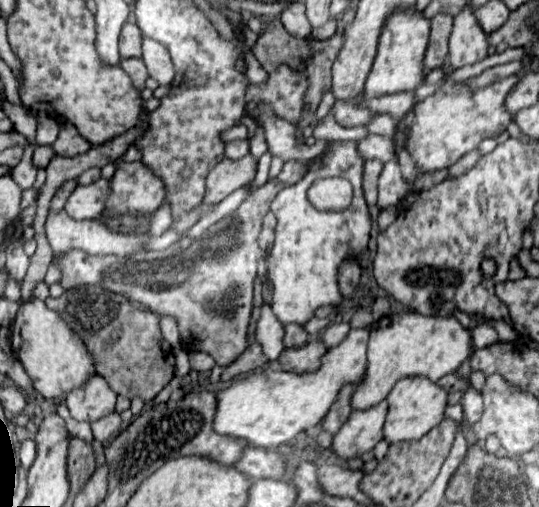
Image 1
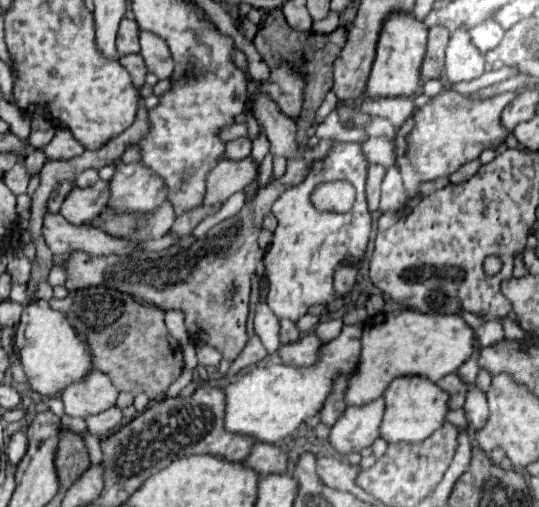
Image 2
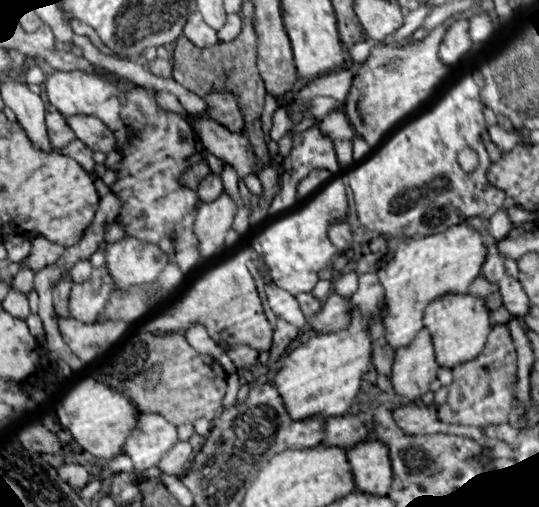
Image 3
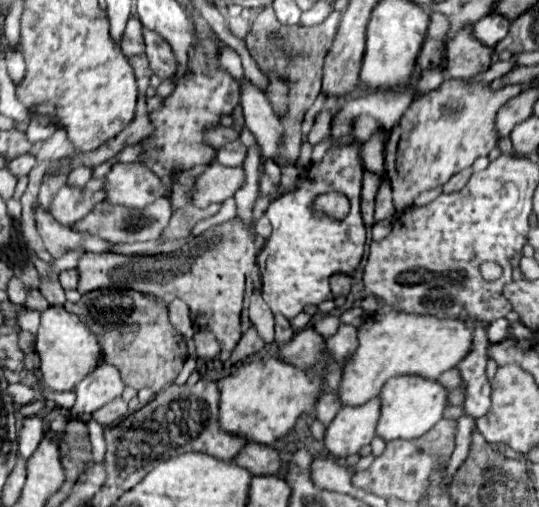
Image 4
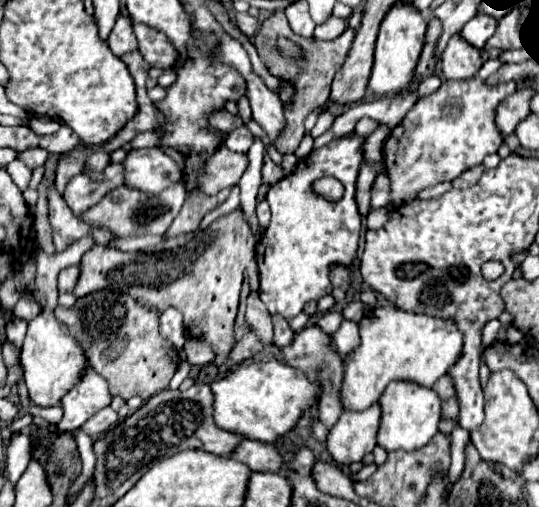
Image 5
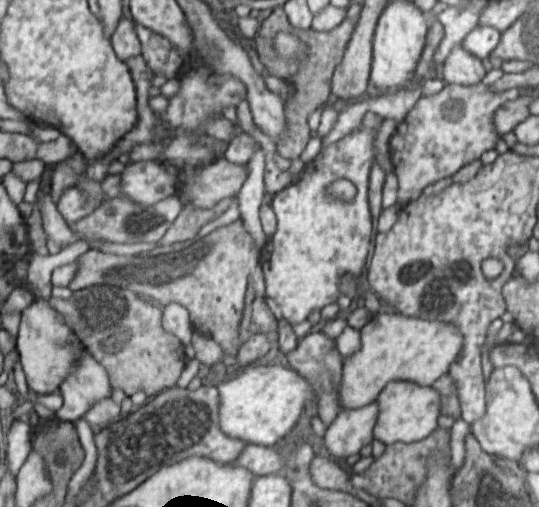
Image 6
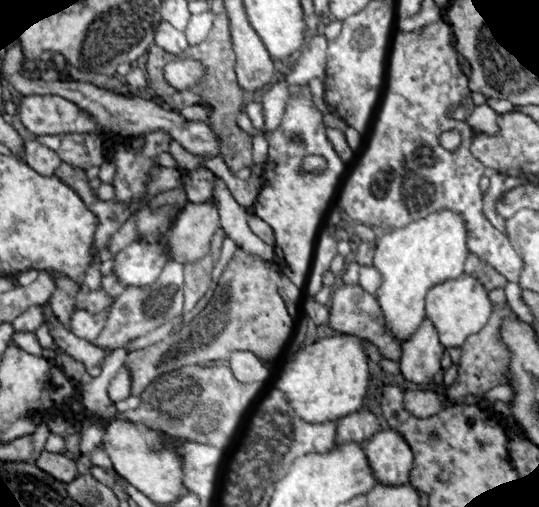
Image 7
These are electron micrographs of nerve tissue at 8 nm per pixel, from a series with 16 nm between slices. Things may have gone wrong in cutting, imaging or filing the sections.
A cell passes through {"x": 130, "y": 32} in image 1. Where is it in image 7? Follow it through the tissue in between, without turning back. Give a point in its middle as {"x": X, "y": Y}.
{"x": 45, "y": 161}

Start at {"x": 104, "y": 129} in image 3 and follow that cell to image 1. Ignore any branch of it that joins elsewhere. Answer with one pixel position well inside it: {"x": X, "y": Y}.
{"x": 157, "y": 58}

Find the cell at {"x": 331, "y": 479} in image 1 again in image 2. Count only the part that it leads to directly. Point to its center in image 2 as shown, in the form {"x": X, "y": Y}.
{"x": 331, "y": 472}

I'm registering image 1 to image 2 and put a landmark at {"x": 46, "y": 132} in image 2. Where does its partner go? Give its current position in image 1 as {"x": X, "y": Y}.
{"x": 51, "y": 130}

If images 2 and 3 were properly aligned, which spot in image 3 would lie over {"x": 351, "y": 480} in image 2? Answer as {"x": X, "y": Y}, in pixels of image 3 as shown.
{"x": 435, "y": 419}

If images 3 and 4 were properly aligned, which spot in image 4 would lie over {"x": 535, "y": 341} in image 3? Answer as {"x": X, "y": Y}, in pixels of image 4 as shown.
{"x": 478, "y": 443}

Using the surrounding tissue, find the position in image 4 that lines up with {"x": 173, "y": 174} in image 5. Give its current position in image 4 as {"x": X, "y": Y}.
{"x": 158, "y": 189}

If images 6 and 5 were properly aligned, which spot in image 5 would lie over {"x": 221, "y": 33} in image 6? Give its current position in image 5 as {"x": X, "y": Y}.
{"x": 219, "y": 26}

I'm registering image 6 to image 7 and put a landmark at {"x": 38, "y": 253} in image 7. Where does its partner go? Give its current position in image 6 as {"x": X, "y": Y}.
{"x": 71, "y": 119}

